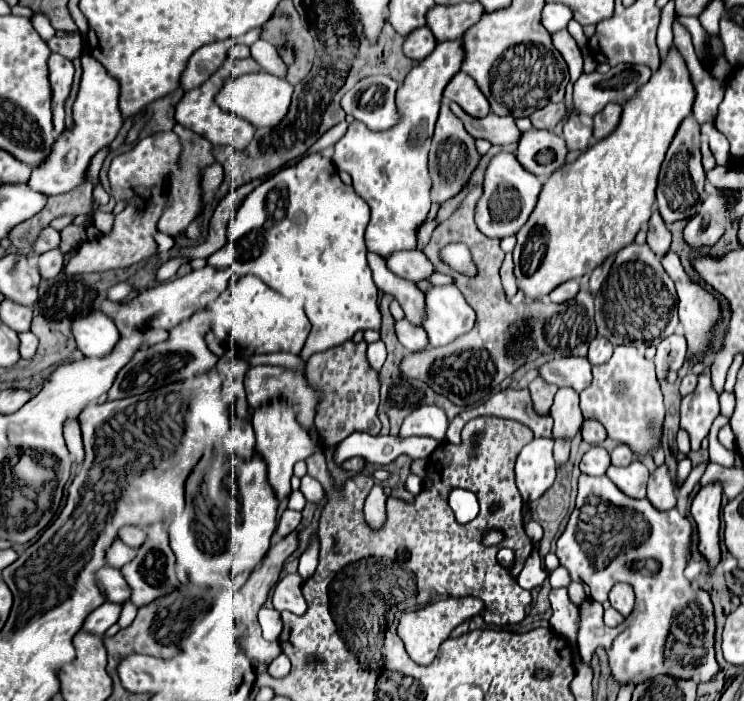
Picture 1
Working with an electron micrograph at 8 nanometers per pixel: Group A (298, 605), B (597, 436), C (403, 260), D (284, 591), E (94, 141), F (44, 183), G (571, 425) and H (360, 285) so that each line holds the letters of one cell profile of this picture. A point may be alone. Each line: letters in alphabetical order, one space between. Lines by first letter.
A D
B
C
E F
G
H

